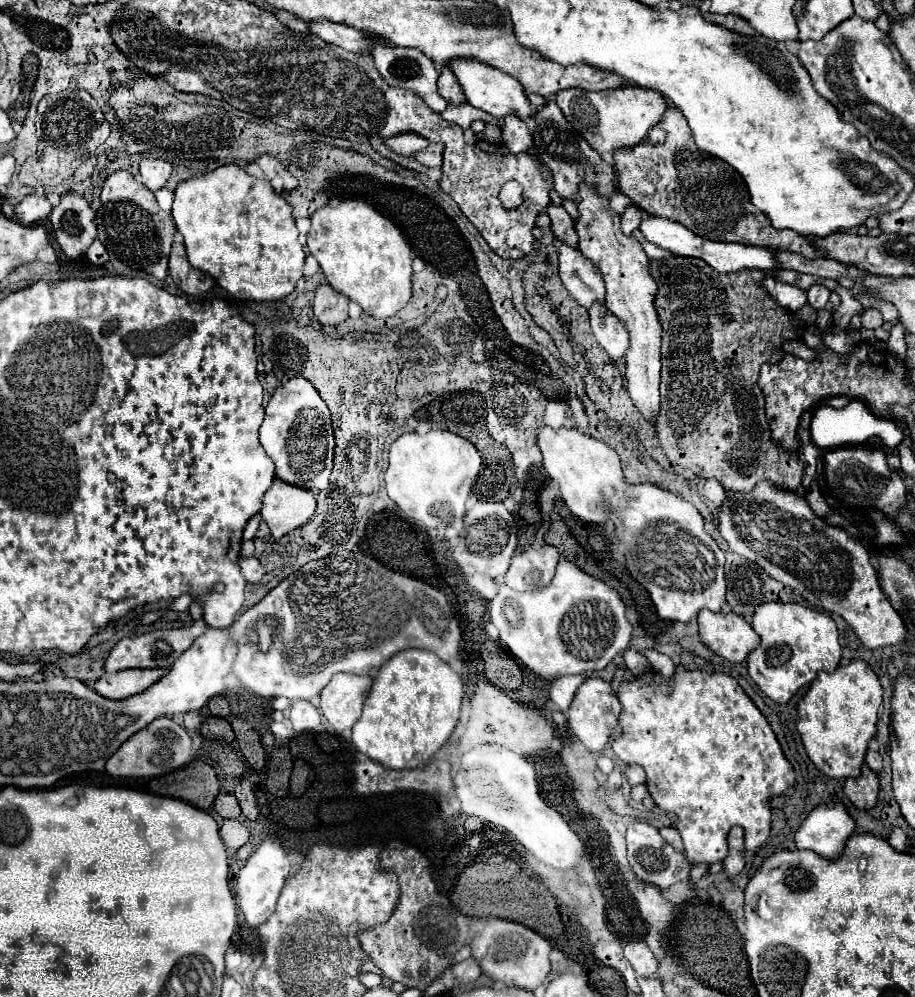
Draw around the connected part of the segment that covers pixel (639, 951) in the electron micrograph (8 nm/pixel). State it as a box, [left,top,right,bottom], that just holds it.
[625,940,657,978]

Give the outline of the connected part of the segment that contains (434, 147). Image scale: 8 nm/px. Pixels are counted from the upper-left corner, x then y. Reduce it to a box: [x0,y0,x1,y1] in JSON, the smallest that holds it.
[415,144,445,168]

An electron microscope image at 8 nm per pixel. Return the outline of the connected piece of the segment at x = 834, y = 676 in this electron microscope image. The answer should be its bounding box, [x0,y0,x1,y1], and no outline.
[797,660,881,778]

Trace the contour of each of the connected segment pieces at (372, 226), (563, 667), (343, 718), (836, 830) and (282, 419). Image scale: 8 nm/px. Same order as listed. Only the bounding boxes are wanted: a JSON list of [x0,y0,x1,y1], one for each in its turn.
[[307,200,411,318],[495,560,631,680],[321,674,373,732],[795,804,855,860],[259,376,333,490]]

